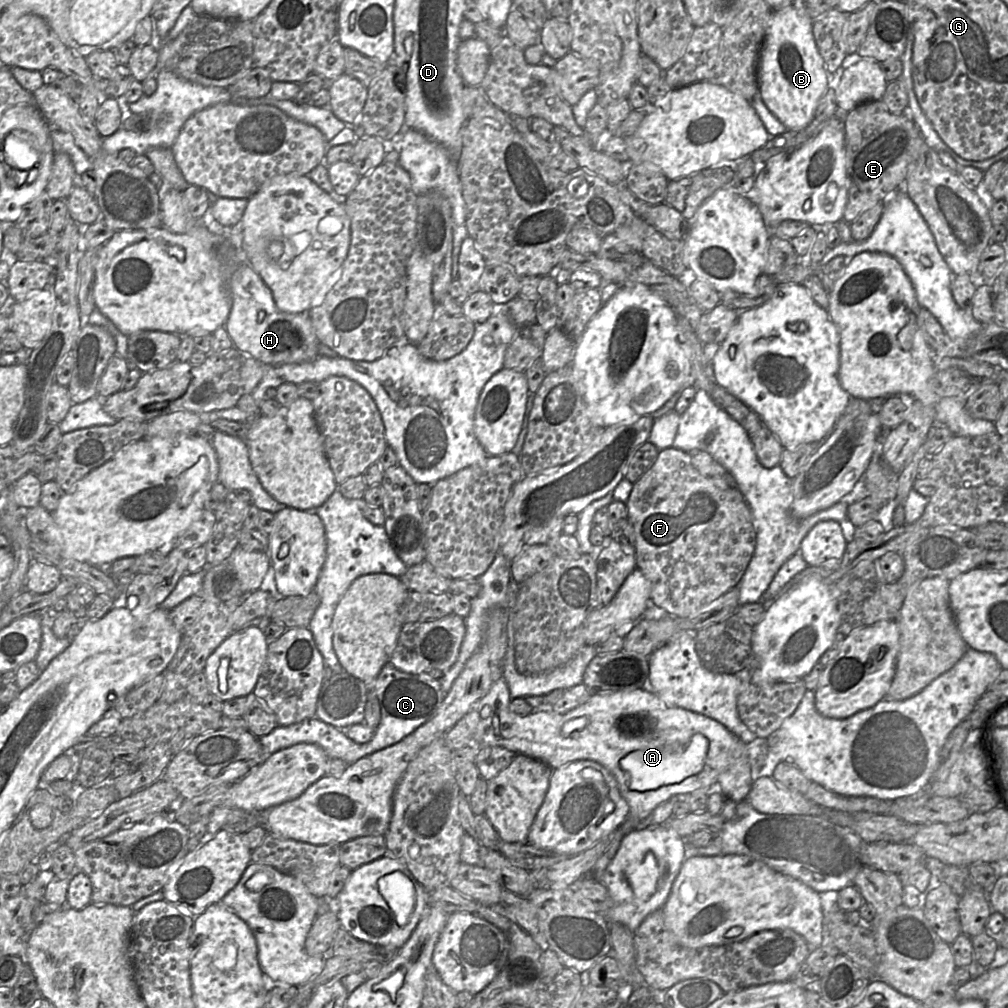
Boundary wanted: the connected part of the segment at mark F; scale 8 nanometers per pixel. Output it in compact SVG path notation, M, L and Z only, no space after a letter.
M674 447L666 448L659 451L653 465L633 484L626 506L628 521L633 525L635 531L636 546L634 553L636 568L642 571L651 584L650 599L652 604L664 609L673 617L689 617L702 612L719 597L738 586L754 554L756 530L746 499L739 488L732 482L731 478L704 476L693 466L691 453Z

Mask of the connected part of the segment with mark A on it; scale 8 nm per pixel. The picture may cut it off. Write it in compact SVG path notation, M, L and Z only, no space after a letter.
M503 677L499 678L493 683L489 692L475 702L468 712L470 718L475 721L475 749L480 749L486 746L501 746L517 754L524 754L526 756L532 757L547 764L552 769L557 769L563 767L571 762L578 760L593 760L603 767L605 767L616 779L620 794L626 800L629 805L629 815L624 823L614 830L613 841L602 854L602 856L595 863L590 876L596 879L600 879L603 872L615 856L616 852L620 847L620 843L624 836L629 832L634 830L637 823L644 819L648 814L650 814L657 806L668 801L669 799L676 796L688 796L696 791L710 792L717 787L718 776L727 770L731 765L735 764L737 761L748 761L748 750L747 745L743 743L739 738L732 734L725 726L721 723L706 717L704 715L667 705L663 700L661 700L657 695L649 691L648 689L636 689L631 691L621 691L609 694L595 694L591 695L587 702L584 704L568 711L565 714L557 714L551 710L544 710L541 712L532 712L527 716L517 715L509 710L509 703L511 701L510 692L507 683Z

